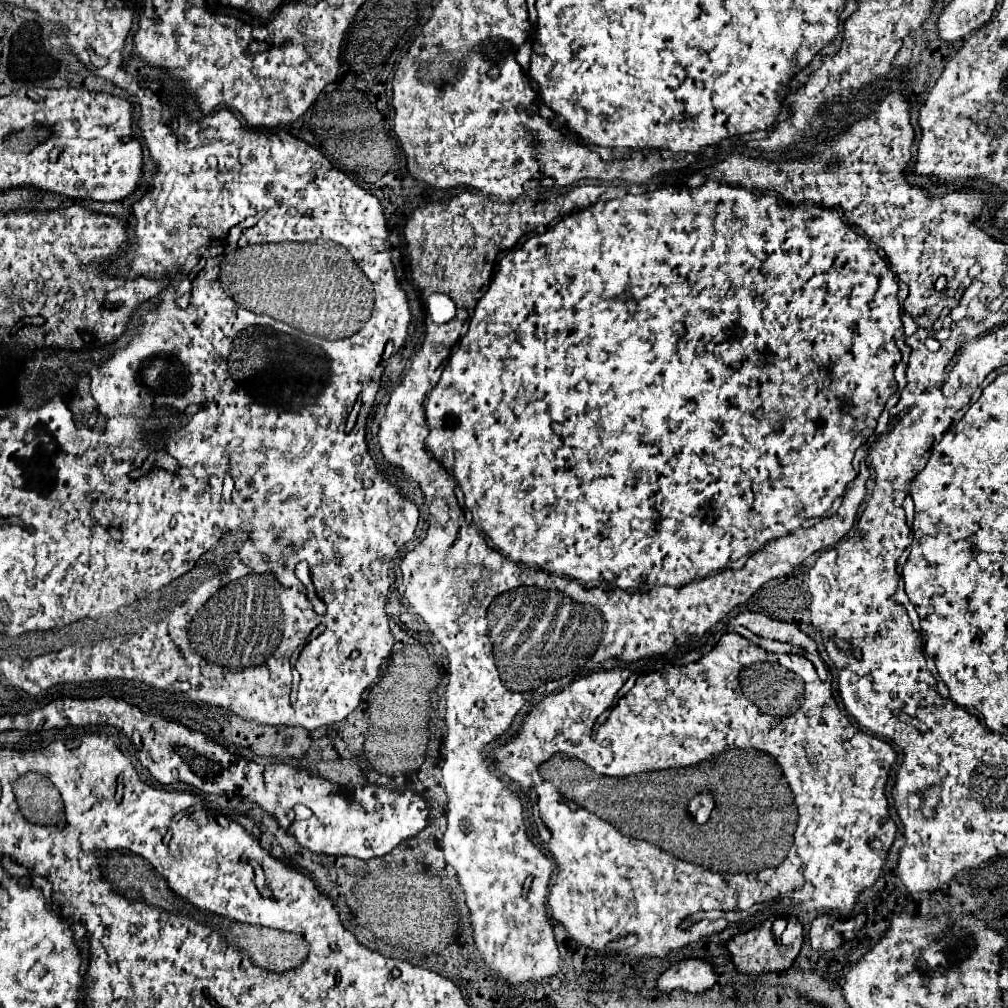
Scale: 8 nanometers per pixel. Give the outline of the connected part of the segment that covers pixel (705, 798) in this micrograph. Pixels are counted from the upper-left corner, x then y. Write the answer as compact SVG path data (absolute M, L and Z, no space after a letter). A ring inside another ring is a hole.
M697 794L689 806L687 806L687 812L689 816L697 822L697 824L705 824L711 816L711 810L715 808L715 802L713 802L713 796L709 794Z

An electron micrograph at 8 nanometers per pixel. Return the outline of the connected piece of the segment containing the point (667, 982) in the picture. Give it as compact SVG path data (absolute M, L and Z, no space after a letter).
M685 958L667 968L659 982L657 988L661 992L671 992L671 990L687 990L687 992L705 992L715 984L715 972L713 966L701 958Z

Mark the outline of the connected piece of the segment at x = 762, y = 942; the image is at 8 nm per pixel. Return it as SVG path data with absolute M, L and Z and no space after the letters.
M791 916L781 946L775 942L775 934L771 930L771 920L765 920L759 926L751 928L749 932L733 936L729 940L727 948L729 948L733 964L737 966L739 972L763 974L763 972L781 972L781 970L787 970L793 964L793 960L797 958L797 954L801 950L801 944L803 944L803 926L801 926L801 922L795 916Z

